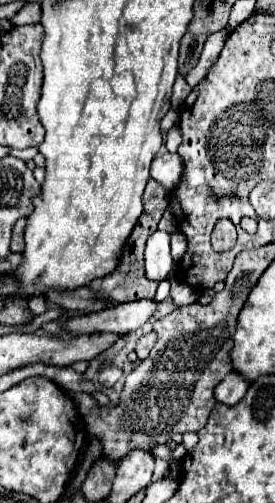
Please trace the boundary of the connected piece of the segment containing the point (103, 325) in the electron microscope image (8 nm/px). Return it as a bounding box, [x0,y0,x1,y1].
[66,299,158,335]

